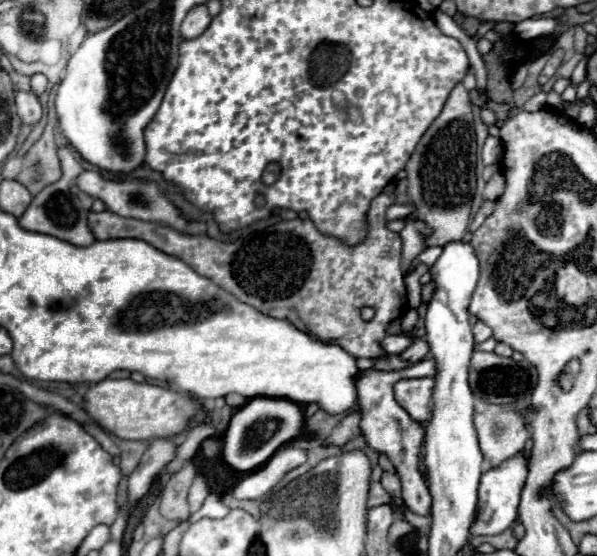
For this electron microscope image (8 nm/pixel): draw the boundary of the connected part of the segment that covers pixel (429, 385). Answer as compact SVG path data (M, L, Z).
M434 378L398 380L394 384L396 402L410 414L412 420L426 426L430 422L430 402L434 392Z

